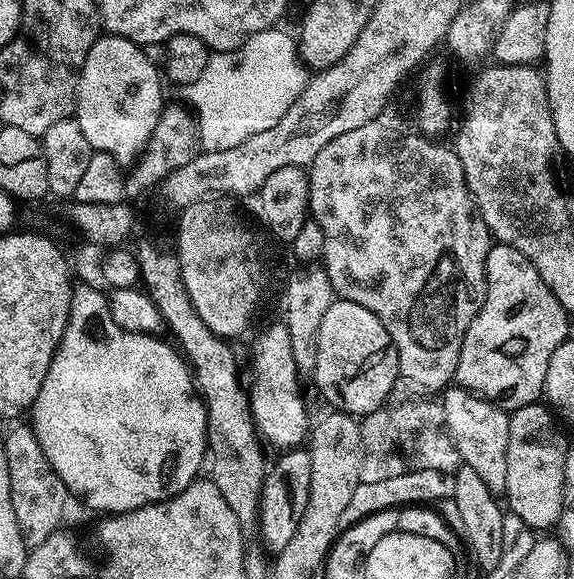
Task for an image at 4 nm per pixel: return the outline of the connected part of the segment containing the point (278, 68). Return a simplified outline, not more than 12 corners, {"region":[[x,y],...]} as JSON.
{"region":[[281,28],[210,53],[187,88],[205,144],[235,148],[307,81]]}

